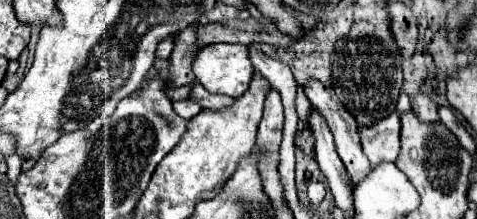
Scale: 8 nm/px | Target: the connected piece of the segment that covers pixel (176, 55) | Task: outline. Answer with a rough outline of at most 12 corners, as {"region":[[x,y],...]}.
{"region":[[187,27],[175,39],[171,53],[177,87],[195,81],[195,29]]}

